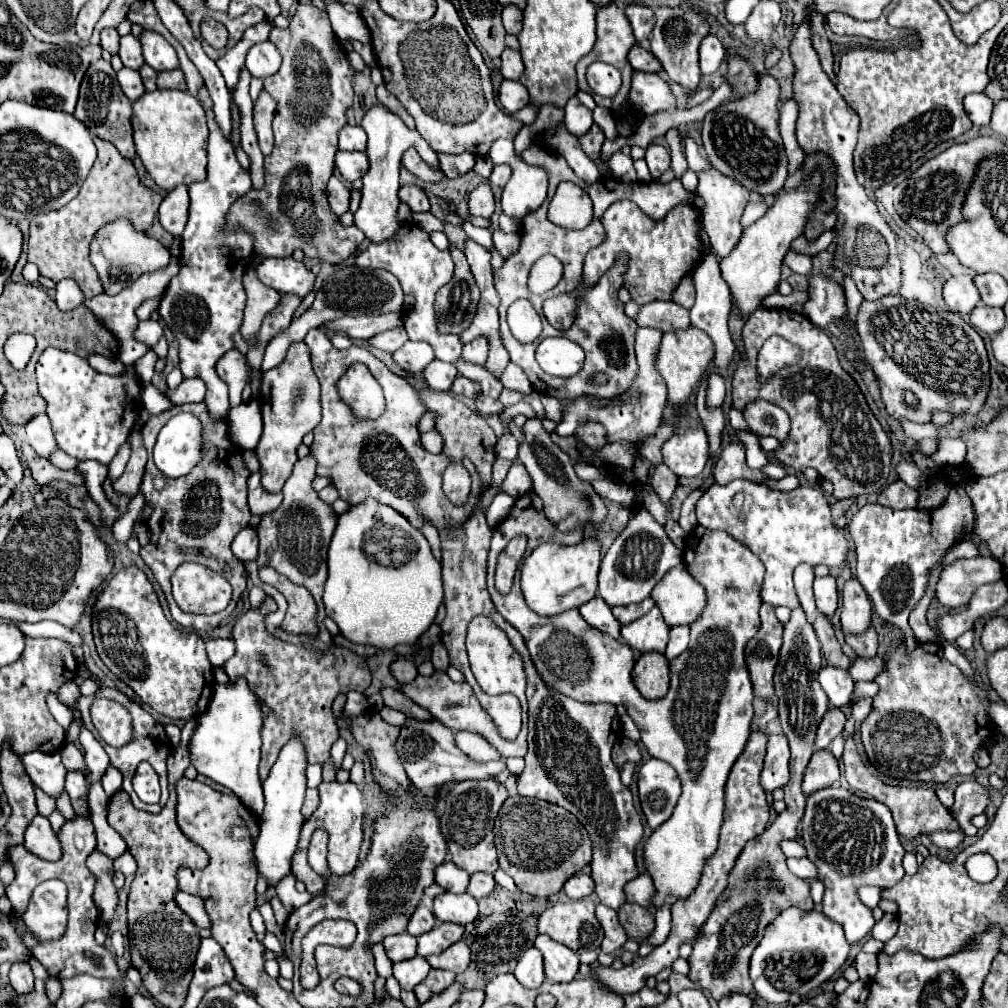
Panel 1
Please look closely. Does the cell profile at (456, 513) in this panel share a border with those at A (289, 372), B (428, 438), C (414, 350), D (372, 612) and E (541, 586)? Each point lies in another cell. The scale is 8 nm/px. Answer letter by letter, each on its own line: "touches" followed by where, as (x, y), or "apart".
A: touches (318, 383)
B: touches (427, 449)
C: touches (400, 374)
D: touches (389, 506)
E: apart

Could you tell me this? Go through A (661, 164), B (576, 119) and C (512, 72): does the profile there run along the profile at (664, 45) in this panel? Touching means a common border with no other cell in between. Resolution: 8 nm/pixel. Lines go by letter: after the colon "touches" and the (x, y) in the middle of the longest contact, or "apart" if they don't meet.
A: apart
B: apart
C: apart

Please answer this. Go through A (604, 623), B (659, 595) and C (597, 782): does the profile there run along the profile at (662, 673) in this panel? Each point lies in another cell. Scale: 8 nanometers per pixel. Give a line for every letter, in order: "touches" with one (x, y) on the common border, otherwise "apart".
A: apart
B: apart
C: apart

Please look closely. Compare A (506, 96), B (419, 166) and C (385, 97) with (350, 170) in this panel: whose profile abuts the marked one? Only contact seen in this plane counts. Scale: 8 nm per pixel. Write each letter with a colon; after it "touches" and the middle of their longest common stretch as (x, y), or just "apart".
A: apart
B: apart
C: apart

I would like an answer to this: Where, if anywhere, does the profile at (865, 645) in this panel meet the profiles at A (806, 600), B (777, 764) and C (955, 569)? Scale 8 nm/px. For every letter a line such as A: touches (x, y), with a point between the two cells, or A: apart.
A: apart
B: apart
C: apart

